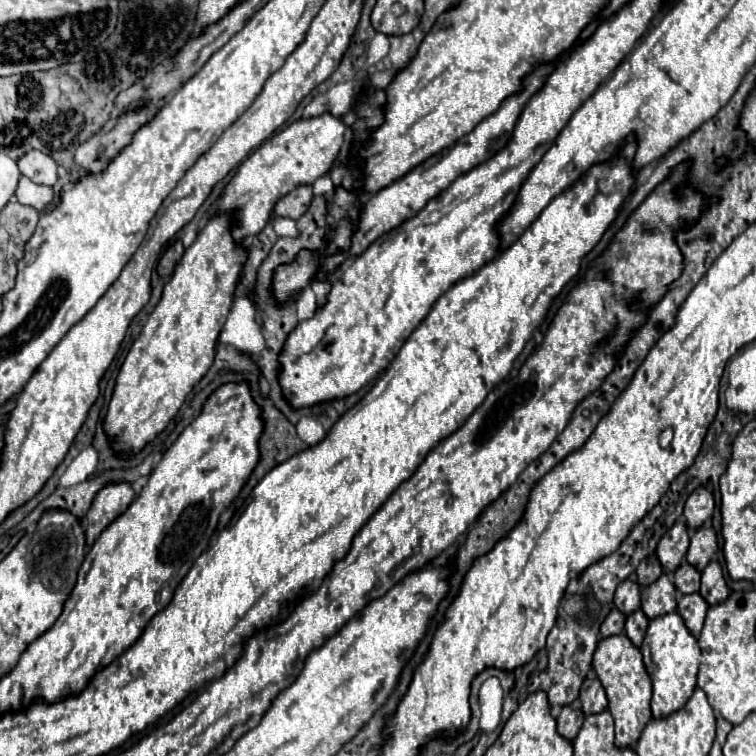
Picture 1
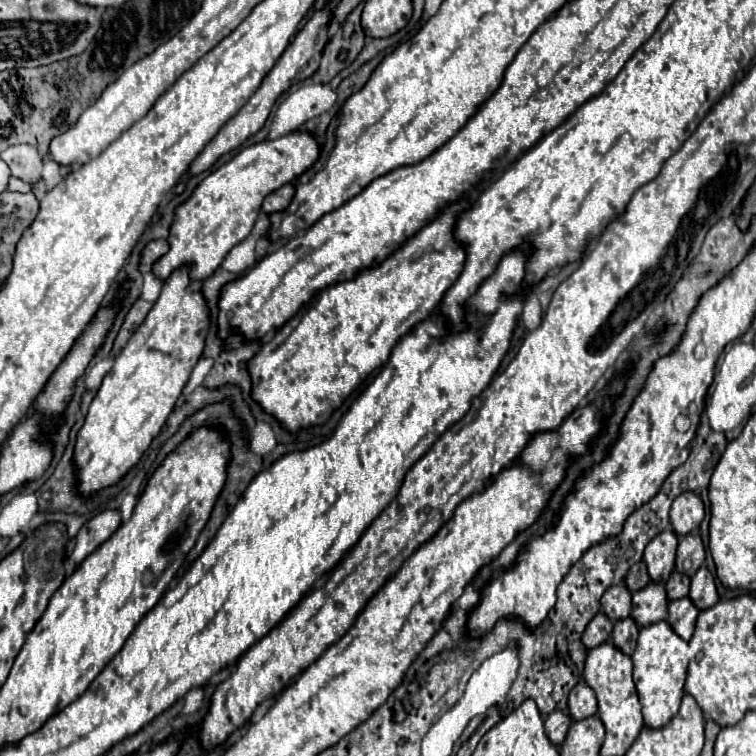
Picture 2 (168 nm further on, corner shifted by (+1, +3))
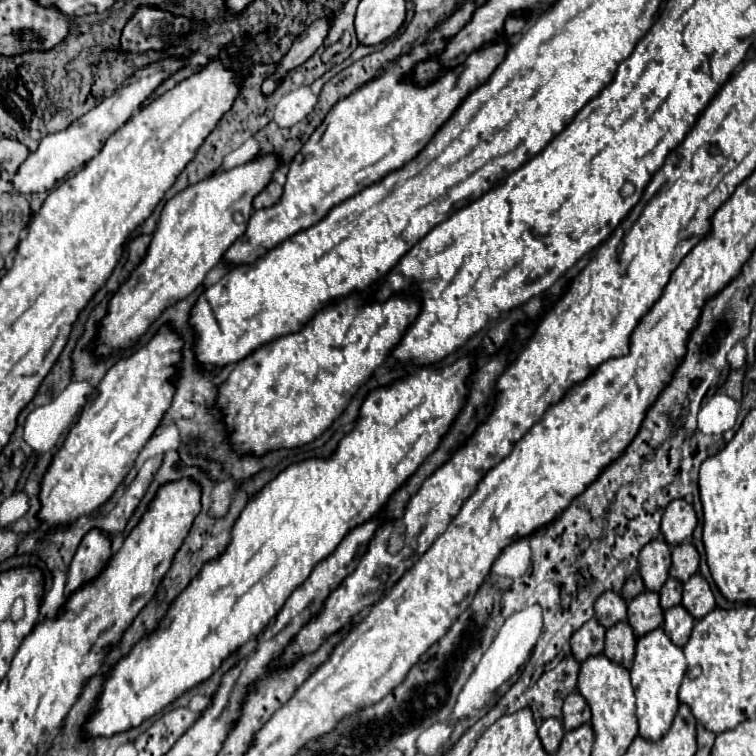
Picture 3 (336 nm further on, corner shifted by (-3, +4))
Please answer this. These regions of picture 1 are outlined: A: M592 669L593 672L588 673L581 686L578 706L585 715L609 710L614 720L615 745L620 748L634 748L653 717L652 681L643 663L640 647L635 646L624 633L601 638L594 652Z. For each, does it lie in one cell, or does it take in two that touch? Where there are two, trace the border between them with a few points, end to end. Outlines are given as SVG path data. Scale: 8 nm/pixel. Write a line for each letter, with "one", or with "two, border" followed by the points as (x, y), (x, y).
A: two, border (593, 671), (604, 687), (607, 701), (606, 708)

